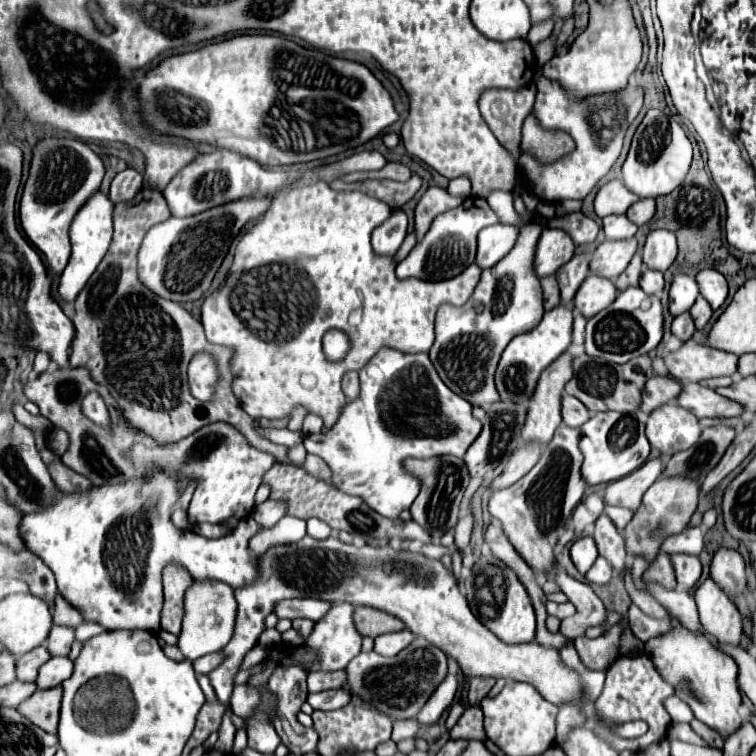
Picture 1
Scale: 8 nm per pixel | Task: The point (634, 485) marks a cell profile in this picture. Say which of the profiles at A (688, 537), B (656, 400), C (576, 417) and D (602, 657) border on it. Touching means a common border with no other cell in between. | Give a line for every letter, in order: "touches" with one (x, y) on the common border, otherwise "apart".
A: apart
B: apart
C: apart
D: apart

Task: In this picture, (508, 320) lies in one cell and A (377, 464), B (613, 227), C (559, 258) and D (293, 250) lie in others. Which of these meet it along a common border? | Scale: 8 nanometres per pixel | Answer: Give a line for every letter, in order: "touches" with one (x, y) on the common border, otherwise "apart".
A: touches (445, 383)
B: apart
C: touches (533, 254)
D: touches (452, 305)

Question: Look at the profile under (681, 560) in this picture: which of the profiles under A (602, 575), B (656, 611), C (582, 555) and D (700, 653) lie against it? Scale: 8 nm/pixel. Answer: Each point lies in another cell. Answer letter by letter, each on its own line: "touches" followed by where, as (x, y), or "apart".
A: apart
B: apart
C: apart
D: apart

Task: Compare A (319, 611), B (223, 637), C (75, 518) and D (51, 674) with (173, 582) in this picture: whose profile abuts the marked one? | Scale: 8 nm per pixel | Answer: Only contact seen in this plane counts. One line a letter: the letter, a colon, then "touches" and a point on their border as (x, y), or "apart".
A: apart
B: touches (184, 607)
C: touches (163, 587)
D: apart

